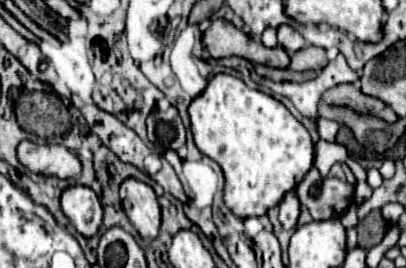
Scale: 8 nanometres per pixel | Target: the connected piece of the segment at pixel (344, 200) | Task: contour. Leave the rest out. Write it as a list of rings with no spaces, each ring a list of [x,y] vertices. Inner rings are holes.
[[[314,166],[296,188],[302,206],[306,206],[314,220],[330,220],[344,214],[354,196],[354,186],[338,178],[322,178]],[[312,184],[320,184],[322,192],[318,198],[310,198],[308,190]]]

